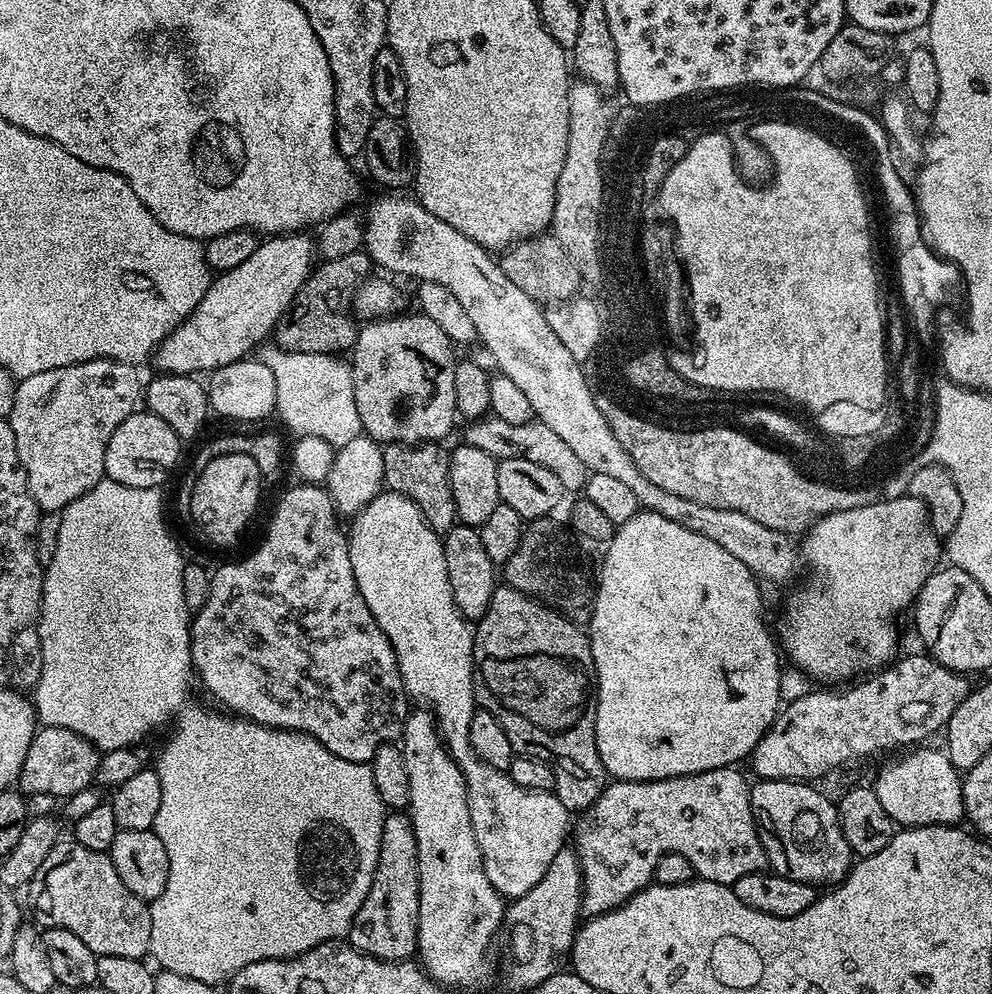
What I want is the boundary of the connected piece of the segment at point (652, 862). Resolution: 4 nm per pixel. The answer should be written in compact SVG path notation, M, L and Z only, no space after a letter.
M739 767L719 768L718 770L706 770L699 772L693 776L675 776L674 778L666 778L665 780L617 780L613 779L611 783L605 787L602 793L594 803L579 817L580 825L575 825L574 840L576 836L576 844L574 843L574 851L578 862L580 863L580 873L582 874L582 882L584 883L584 896L580 900L580 906L585 917L591 918L601 916L604 912L612 912L616 908L621 908L627 900L634 894L638 894L642 889L653 883L653 872L658 860L668 852L677 852L678 855L686 858L693 866L695 875L702 880L710 882L718 882L719 884L727 884L731 886L734 882L738 882L738 878L746 878L746 874L754 874L755 872L763 872L768 868L768 859L766 858L766 850L760 841L760 835L756 833L756 820L752 816L752 803L750 802L750 780L740 773Z

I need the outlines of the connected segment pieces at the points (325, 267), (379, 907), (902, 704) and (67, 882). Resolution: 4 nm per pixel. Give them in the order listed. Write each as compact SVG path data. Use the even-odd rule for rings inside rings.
M364 250L346 254L346 258L334 258L317 263L298 290L292 307L276 325L275 347L285 348L287 352L323 356L344 354L351 350L356 345L358 331L358 324L355 324L357 321L354 319L356 290L371 273L368 271L373 271L373 268L372 257Z
M400 810L385 815L378 866L366 902L358 910L347 934L347 941L360 952L379 960L406 960L417 955L418 910L420 909L420 875L418 846L414 838L412 817Z
M919 654L920 656L908 656L897 659L895 662L888 665L886 668L881 668L869 675L867 678L860 678L851 686L853 688L845 687L843 690L820 690L824 692L815 692L809 690L804 696L798 698L796 701L790 701L783 705L782 711L777 716L775 722L768 727L764 737L758 742L758 746L751 754L750 765L757 773L755 774L761 780L799 780L801 782L816 782L819 776L824 776L827 772L832 772L835 768L844 768L847 764L852 764L855 760L864 760L867 756L876 756L879 752L884 752L887 748L892 748L895 744L908 744L904 746L916 746L924 740L927 736L932 736L936 731L943 729L947 725L950 714L954 714L954 710L958 710L958 706L968 696L970 685L968 685L969 677L967 675L952 672L946 666L942 666L938 661L932 659L927 654Z
M61 838L46 854L38 874L30 882L35 923L41 929L70 930L95 956L144 960L149 955L151 907L142 898L126 890L126 882L118 878L108 853L86 850L72 838Z

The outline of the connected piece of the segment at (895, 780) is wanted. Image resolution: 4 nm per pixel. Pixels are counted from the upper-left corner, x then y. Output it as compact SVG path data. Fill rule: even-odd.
M916 746L901 760L888 764L876 776L874 787L878 802L890 814L893 824L906 828L921 828L931 824L959 825L965 819L964 781L950 762L947 751Z

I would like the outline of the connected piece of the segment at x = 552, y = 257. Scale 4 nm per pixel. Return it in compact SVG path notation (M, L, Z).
M551 234L533 236L531 240L521 240L512 245L499 257L500 269L521 288L526 295L541 306L570 300L581 291L582 281L579 268L571 254L562 247Z

